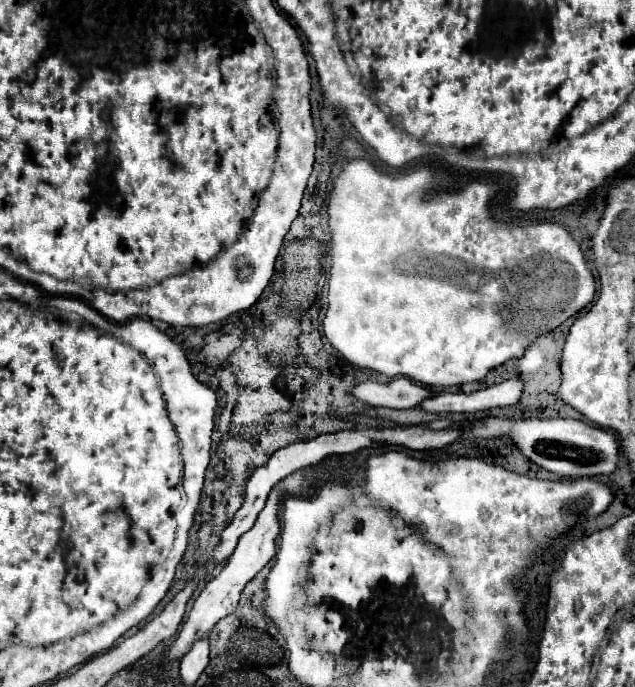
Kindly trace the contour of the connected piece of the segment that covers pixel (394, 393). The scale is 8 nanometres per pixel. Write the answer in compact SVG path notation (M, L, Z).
M394 378L392 382L386 382L386 384L378 384L370 380L362 382L352 388L352 396L356 396L360 402L366 402L370 406L414 408L424 398L434 396L434 392L410 382L408 378Z

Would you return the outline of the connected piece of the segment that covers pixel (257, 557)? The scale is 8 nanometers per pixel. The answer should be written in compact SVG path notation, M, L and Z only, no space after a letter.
M306 468L306 470L298 470L298 472L290 474L290 476L284 478L280 484L274 486L274 490L270 492L268 502L266 502L264 510L260 512L256 524L254 524L246 534L240 536L240 542L238 542L238 546L236 546L232 558L226 562L226 566L222 568L222 572L220 572L216 578L212 578L212 580L206 584L206 588L200 592L200 596L196 598L196 602L194 602L194 606L192 606L192 610L190 610L190 614L188 614L188 620L182 624L180 634L176 636L174 644L166 650L166 658L182 658L182 656L190 650L190 646L192 646L196 640L204 638L204 636L214 628L214 624L216 624L220 618L224 618L224 616L228 616L228 614L232 614L232 612L236 610L244 586L246 586L246 584L272 560L272 556L276 554L274 540L276 540L276 536L280 534L278 504L280 504L280 500L282 500L282 494L298 494L298 492L302 492L302 490L308 490L312 484L314 484L314 472L312 472L312 468Z

